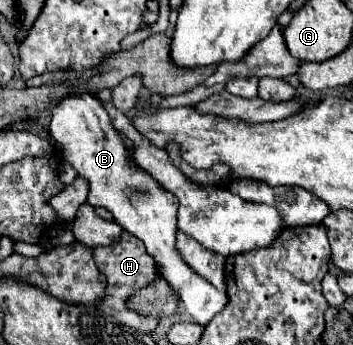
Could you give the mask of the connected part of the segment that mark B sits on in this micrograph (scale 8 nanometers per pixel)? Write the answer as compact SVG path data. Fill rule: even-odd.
M82 92L82 96L66 96L66 100L58 100L58 104L52 106L50 134L60 156L72 164L80 178L88 180L88 204L102 206L112 212L116 224L144 242L146 250L154 256L160 274L174 290L178 290L186 312L196 324L206 326L208 320L212 320L228 304L228 296L226 292L216 290L212 284L208 284L202 276L194 274L180 260L180 254L176 254L174 242L178 232L178 198L162 188L162 184L154 180L150 172L142 168L130 168L130 164L126 164L126 156L132 154L126 150L120 134L114 130L110 116L102 108L102 104L88 92Z

